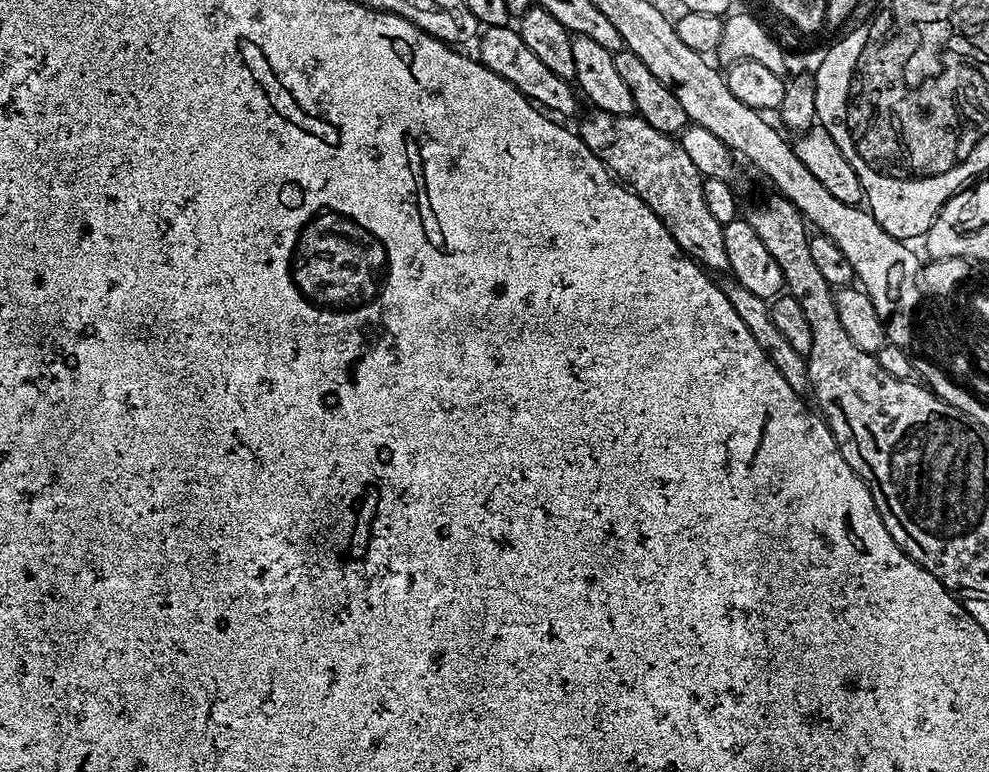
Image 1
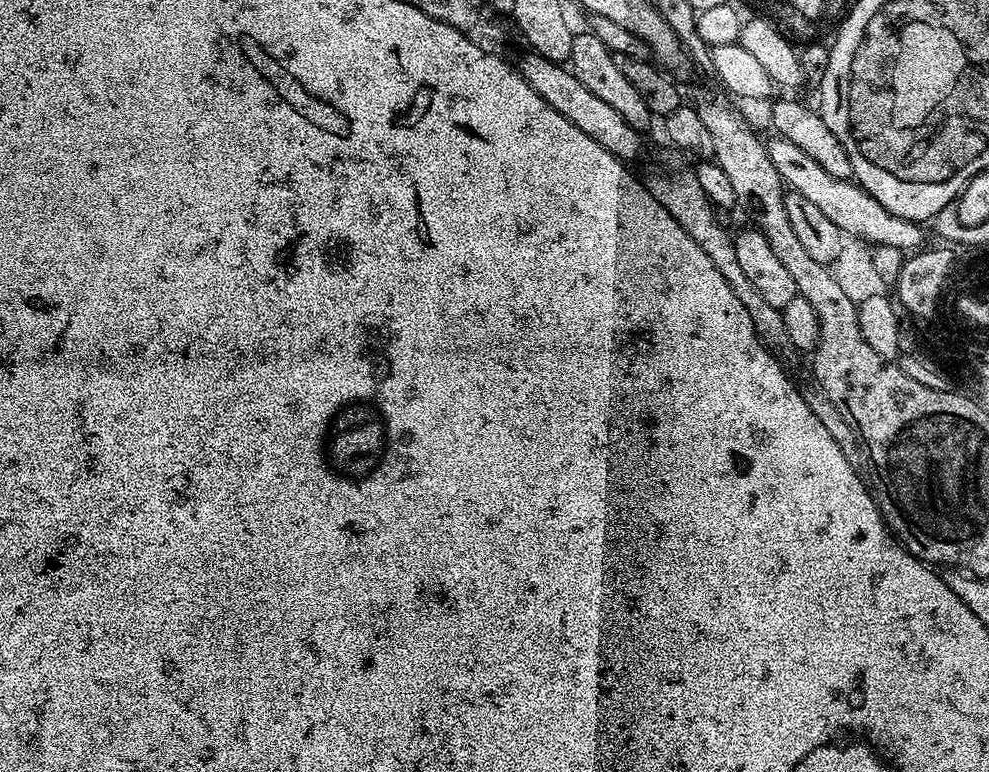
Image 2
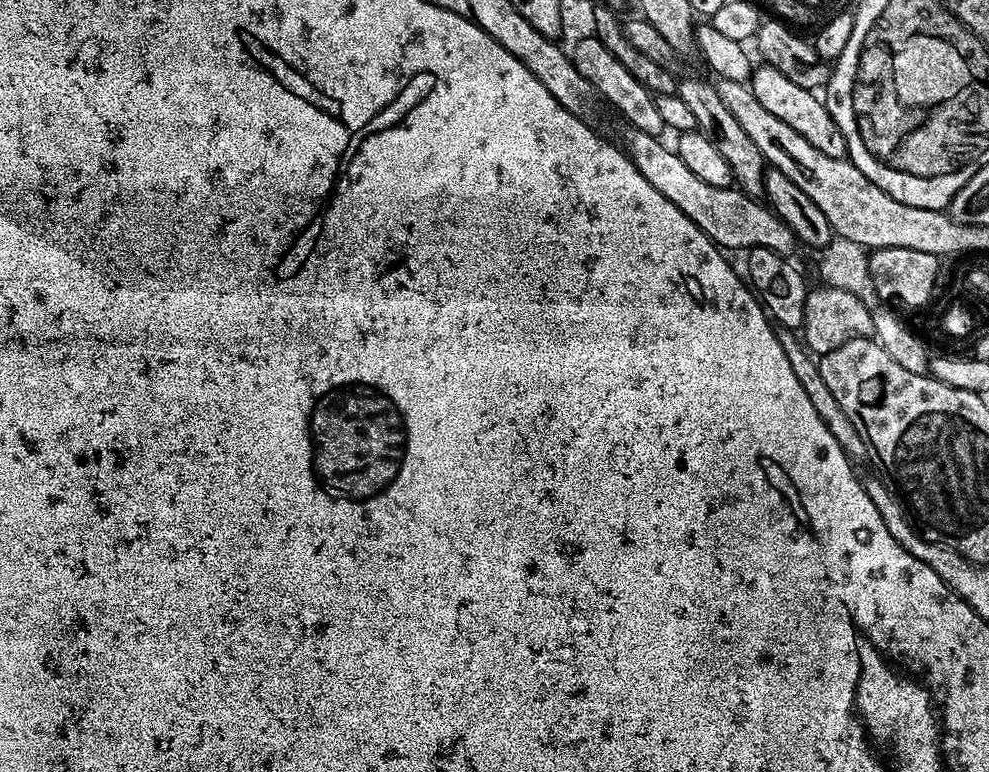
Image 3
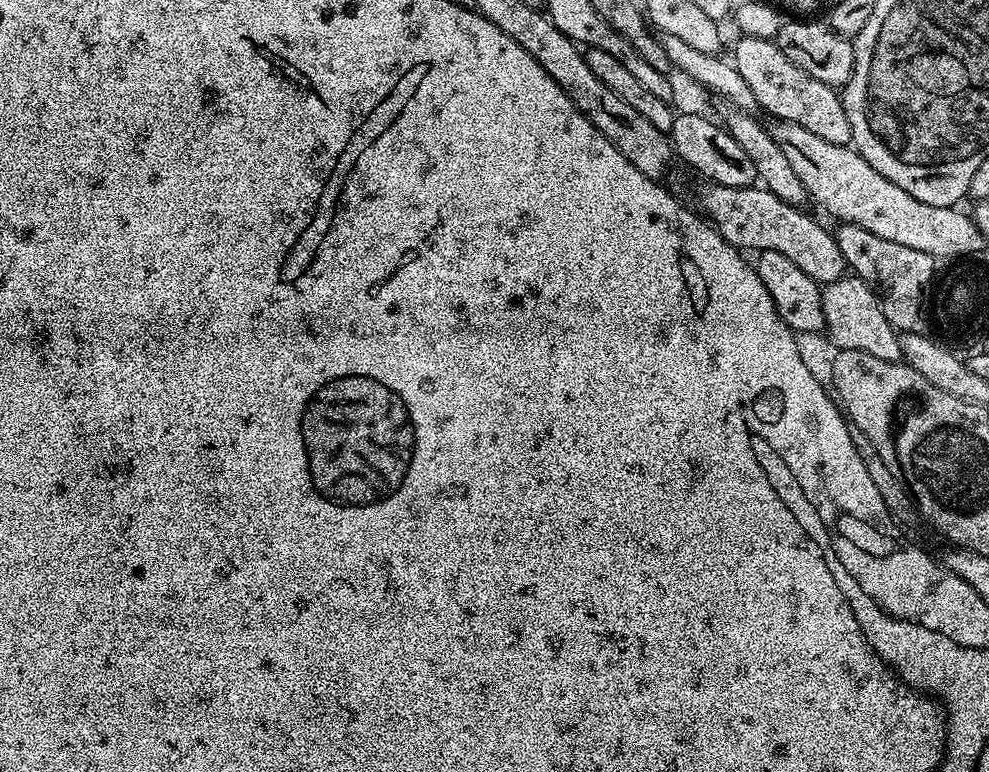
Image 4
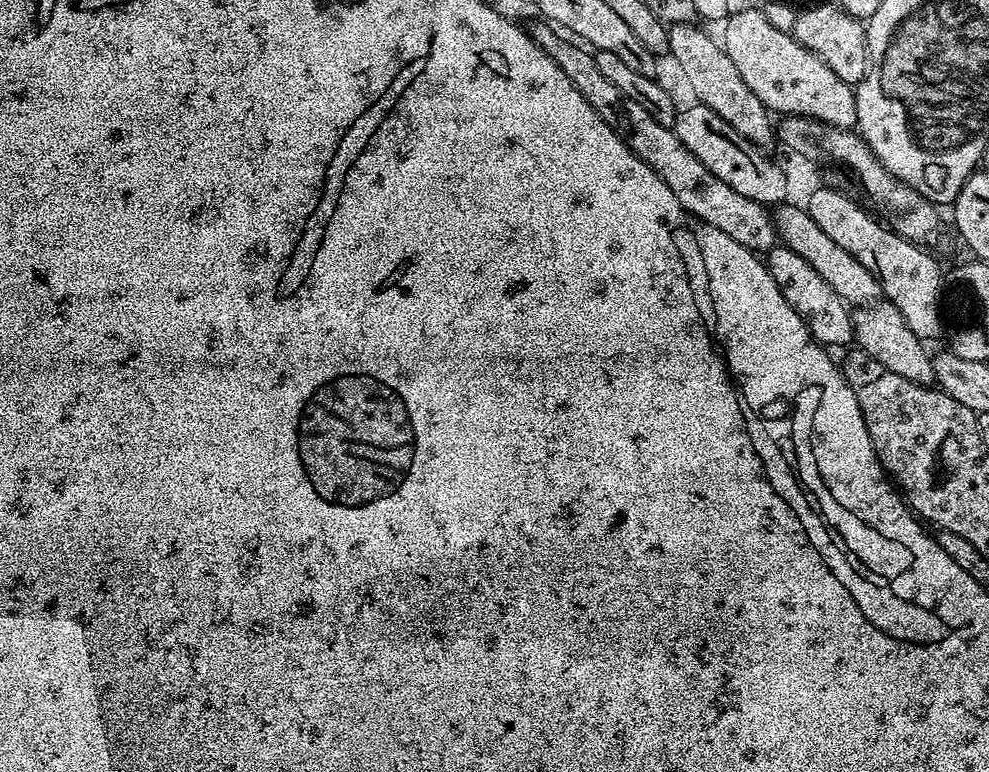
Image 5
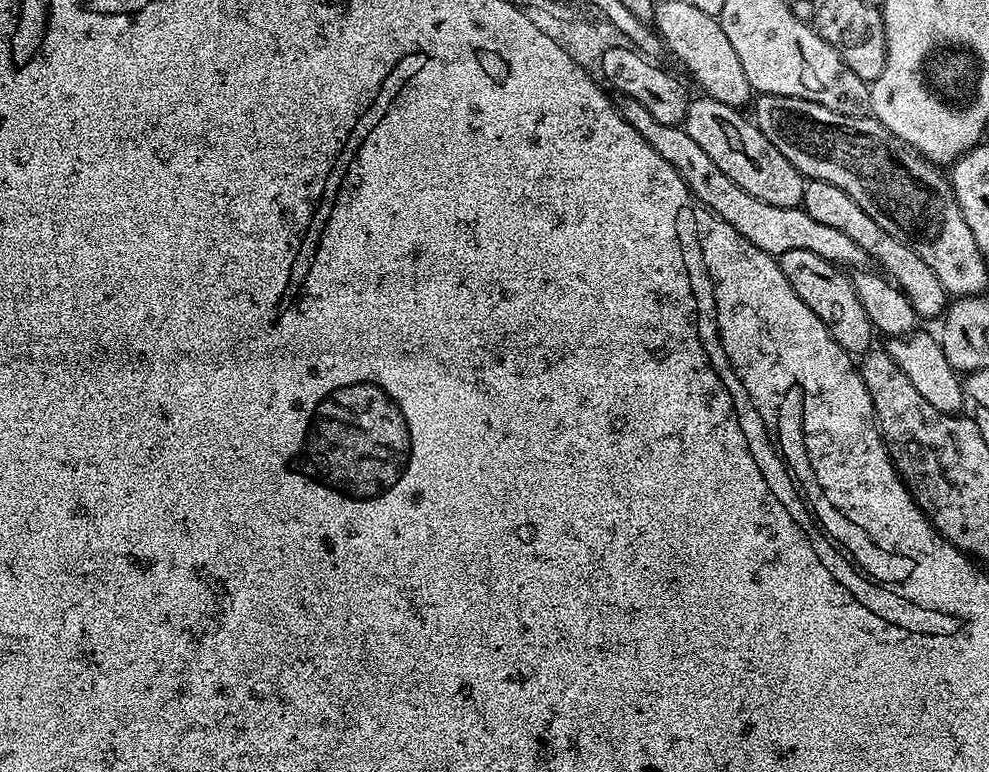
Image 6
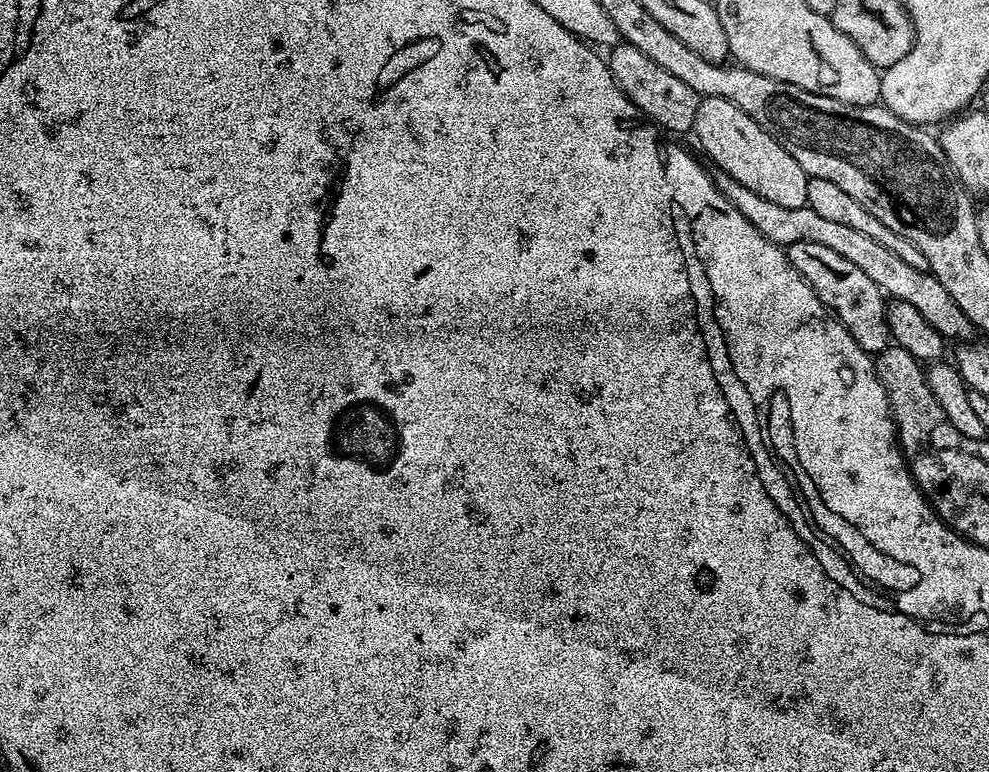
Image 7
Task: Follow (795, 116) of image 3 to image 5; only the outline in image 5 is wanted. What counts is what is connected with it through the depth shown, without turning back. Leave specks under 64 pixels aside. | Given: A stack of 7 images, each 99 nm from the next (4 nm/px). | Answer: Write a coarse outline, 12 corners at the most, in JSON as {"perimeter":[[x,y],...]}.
{"perimeter":[[723,21],[724,52],[773,113],[856,128],[853,85],[770,26]]}

